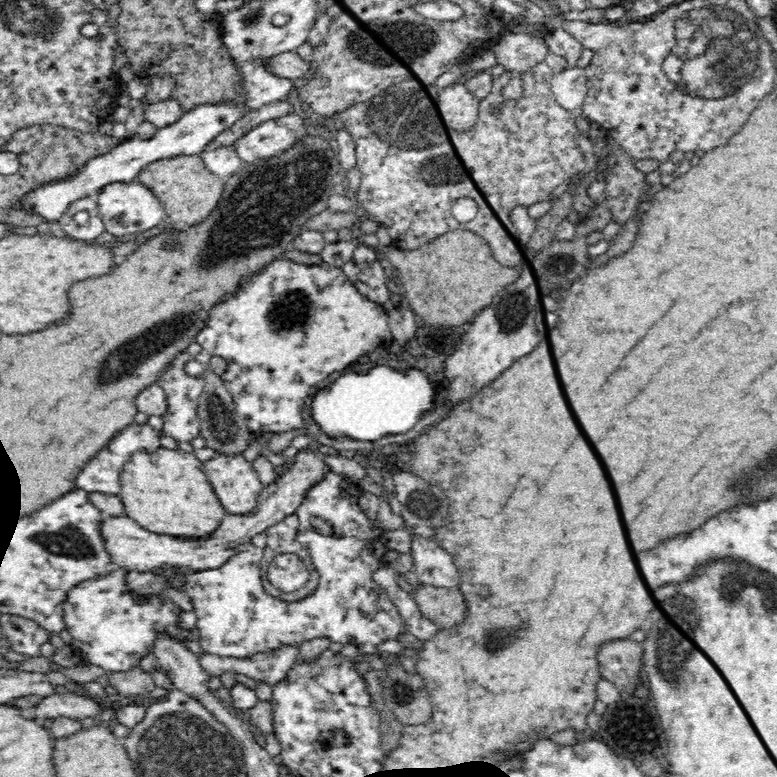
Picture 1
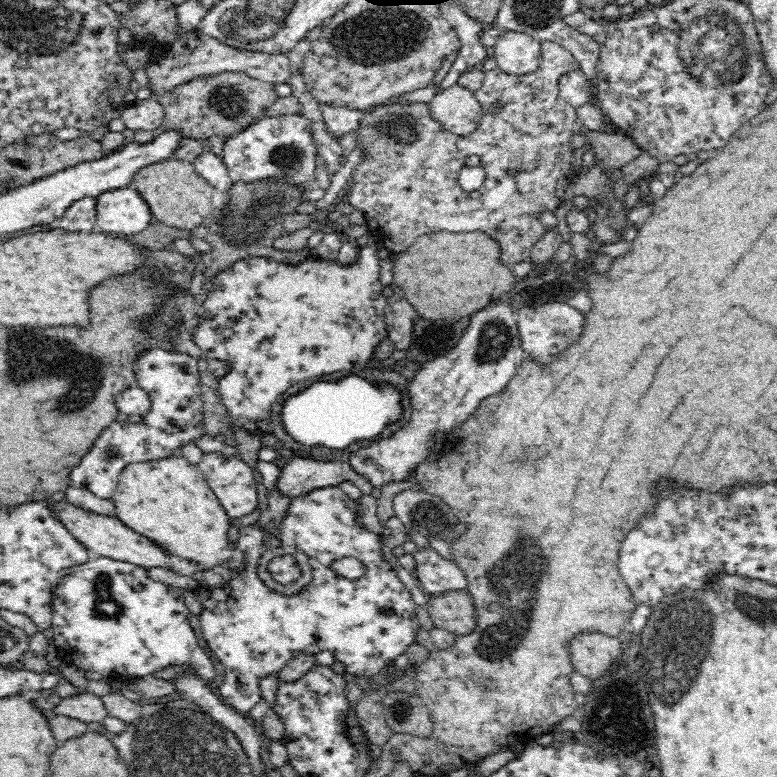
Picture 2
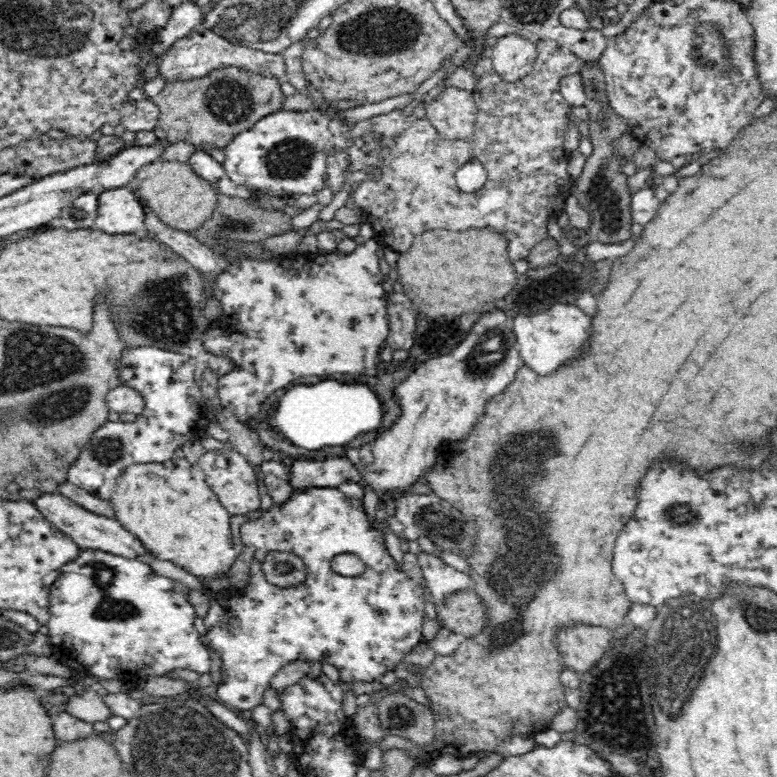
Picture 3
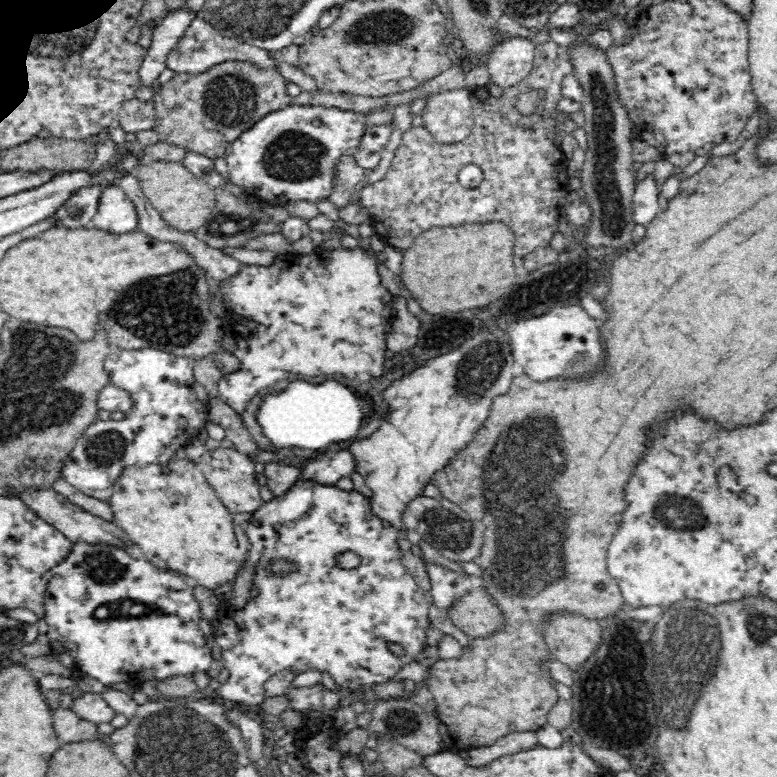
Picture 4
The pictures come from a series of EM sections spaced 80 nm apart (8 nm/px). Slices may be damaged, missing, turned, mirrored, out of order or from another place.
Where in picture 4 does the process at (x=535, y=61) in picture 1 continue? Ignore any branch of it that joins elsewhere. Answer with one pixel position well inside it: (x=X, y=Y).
(x=512, y=61)

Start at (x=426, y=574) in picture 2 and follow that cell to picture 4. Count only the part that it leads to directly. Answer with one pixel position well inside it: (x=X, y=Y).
(x=447, y=587)

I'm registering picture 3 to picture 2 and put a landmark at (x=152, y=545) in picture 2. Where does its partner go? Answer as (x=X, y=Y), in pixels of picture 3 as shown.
(x=152, y=545)

